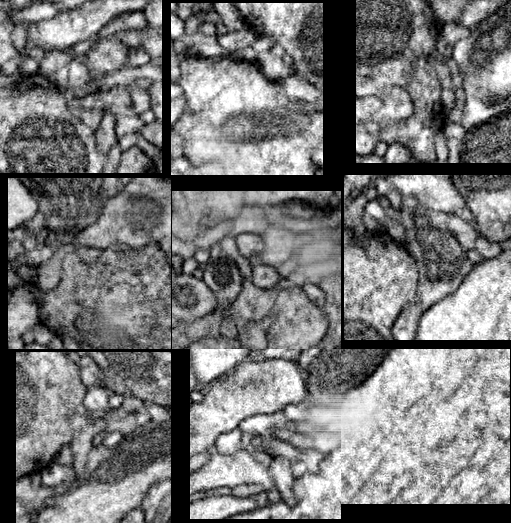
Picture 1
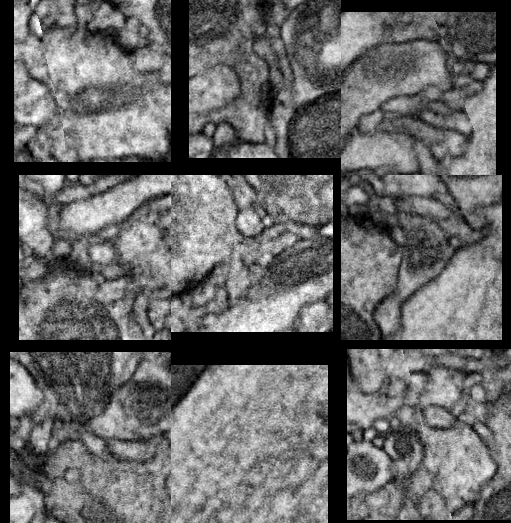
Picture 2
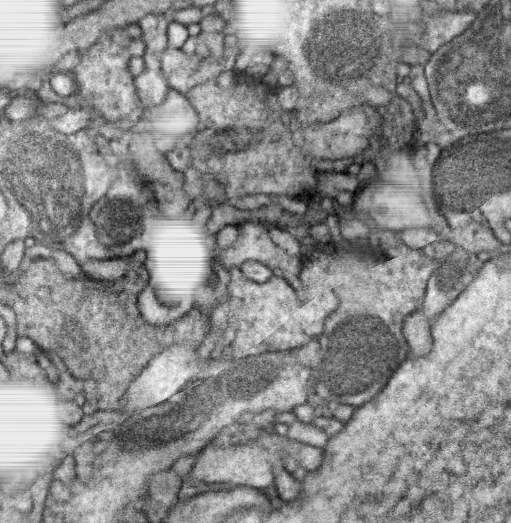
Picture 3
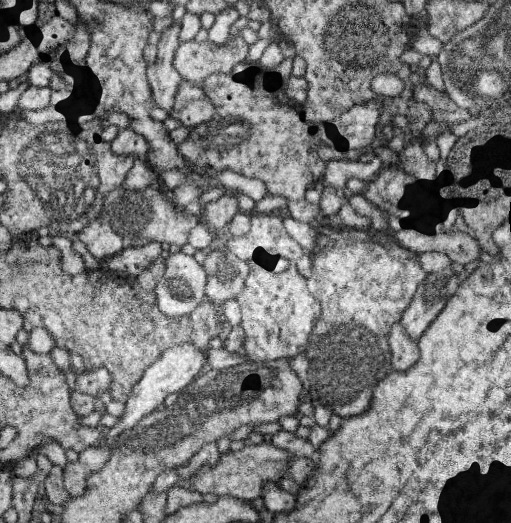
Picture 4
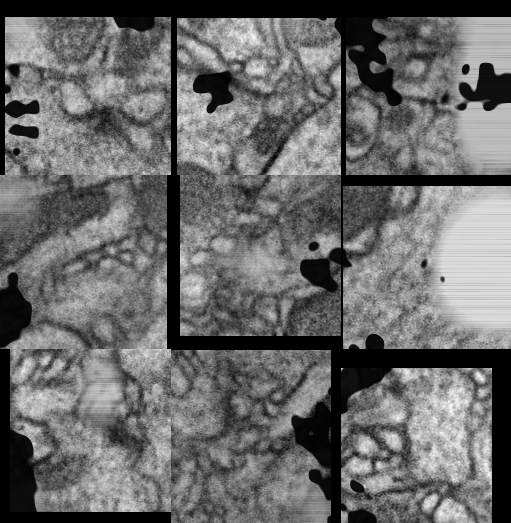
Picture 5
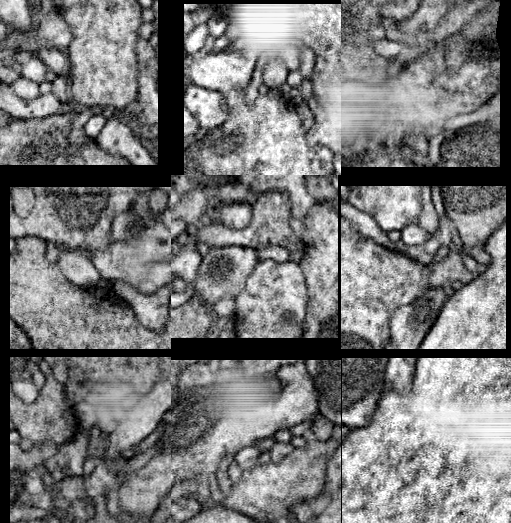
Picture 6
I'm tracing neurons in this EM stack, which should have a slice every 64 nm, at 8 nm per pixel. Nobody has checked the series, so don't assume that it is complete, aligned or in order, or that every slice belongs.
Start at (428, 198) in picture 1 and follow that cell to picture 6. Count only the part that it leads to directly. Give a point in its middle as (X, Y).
(420, 99)

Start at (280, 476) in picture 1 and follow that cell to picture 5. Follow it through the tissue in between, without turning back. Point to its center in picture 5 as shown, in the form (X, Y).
(107, 334)

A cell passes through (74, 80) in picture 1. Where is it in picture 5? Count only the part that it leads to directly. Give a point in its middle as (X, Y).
(392, 438)

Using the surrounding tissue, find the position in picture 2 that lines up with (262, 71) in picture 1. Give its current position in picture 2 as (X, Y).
(119, 40)

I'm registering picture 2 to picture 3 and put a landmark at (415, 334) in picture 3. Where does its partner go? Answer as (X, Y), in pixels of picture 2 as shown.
(386, 321)

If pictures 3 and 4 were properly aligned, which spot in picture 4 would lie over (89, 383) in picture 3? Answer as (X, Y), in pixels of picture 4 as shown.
(103, 373)

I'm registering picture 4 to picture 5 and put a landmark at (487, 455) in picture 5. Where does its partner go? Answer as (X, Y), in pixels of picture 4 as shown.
(165, 88)

